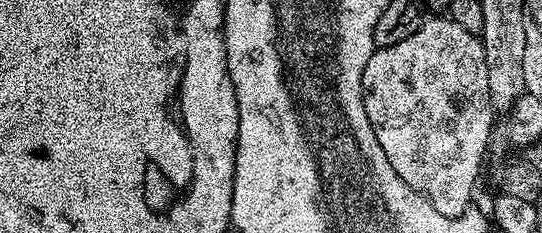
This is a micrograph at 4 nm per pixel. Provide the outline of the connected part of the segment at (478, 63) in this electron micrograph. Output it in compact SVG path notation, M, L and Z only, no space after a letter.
M431 16L424 20L420 29L409 35L409 39L393 43L393 47L376 48L369 63L365 63L363 102L377 143L381 143L381 151L385 151L385 159L389 159L393 171L397 171L413 191L429 199L441 215L460 217L472 208L471 196L483 169L483 156L491 141L497 110L489 95L489 68L480 34L465 31L465 27L451 20L450 16Z

